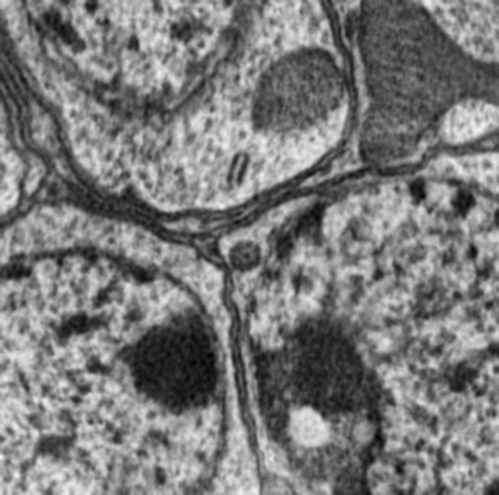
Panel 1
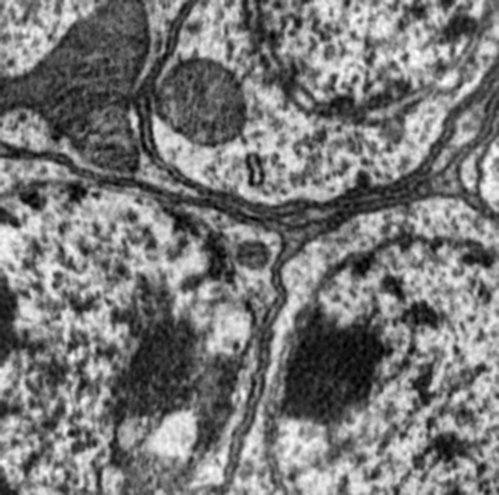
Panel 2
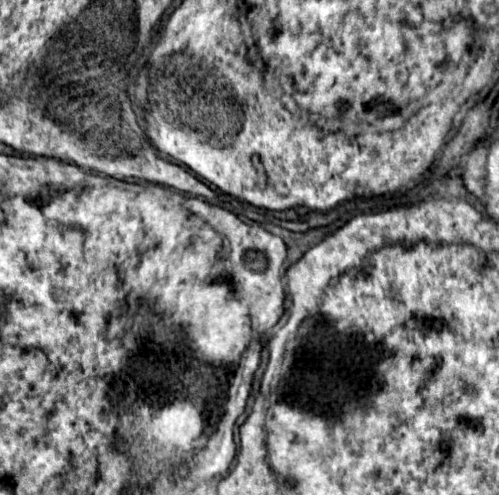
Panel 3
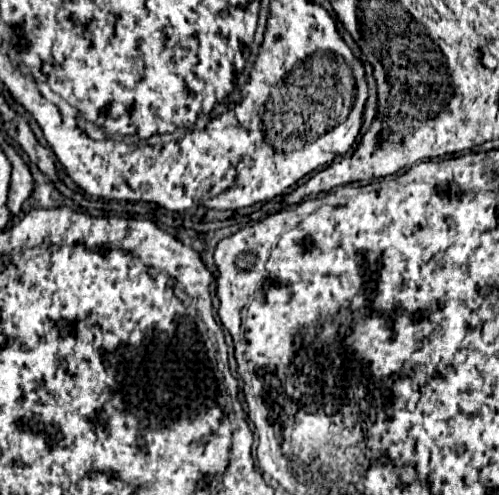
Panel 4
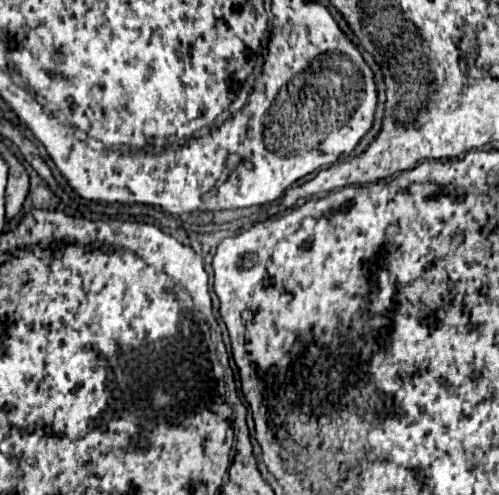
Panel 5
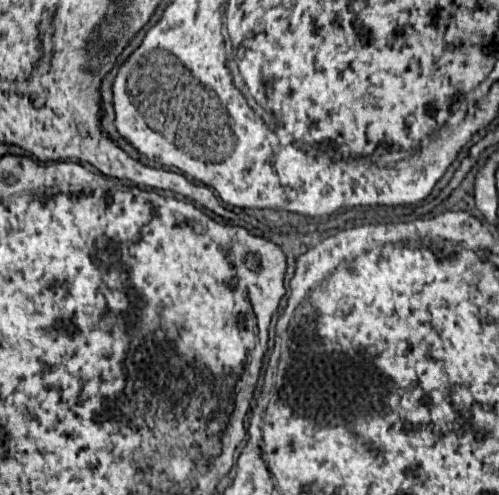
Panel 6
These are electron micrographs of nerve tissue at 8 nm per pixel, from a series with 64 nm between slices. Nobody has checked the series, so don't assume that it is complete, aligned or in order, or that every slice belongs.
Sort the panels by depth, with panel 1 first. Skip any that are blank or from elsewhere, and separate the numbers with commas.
1, 2, 3, 4, 5, 6

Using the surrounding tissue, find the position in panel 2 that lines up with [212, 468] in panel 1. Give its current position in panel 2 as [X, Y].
[284, 480]

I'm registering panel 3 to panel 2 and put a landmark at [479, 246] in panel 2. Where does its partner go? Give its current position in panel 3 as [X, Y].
[480, 249]

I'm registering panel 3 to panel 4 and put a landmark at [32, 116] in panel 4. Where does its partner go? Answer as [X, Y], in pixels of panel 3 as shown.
[466, 114]

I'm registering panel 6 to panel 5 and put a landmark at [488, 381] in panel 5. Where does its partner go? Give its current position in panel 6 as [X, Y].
[10, 381]

